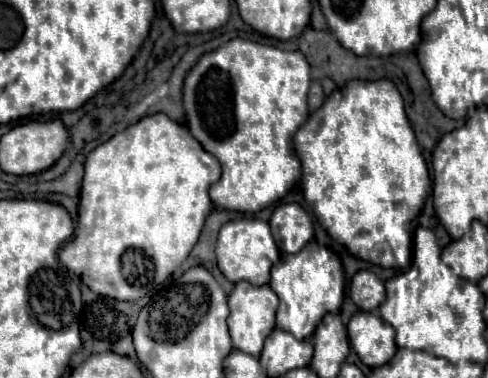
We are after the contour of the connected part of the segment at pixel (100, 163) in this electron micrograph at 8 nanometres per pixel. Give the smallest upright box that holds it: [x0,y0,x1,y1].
[60,113,220,301]

